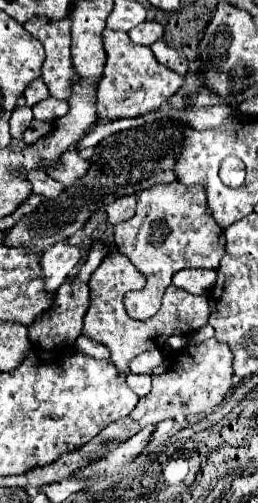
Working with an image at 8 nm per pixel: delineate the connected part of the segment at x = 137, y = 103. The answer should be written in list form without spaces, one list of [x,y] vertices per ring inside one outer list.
[[[105,29],[105,53],[107,63],[97,83],[97,117],[115,121],[127,117],[139,117],[153,109],[159,109],[163,101],[175,95],[183,87],[183,77],[161,65],[149,46],[137,45],[125,31]]]

